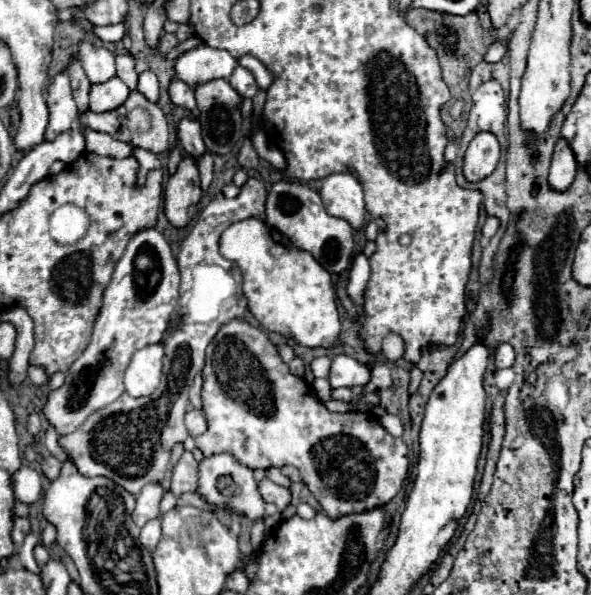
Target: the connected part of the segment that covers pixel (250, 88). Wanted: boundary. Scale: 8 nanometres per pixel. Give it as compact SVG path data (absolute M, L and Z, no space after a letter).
M238 66L232 72L230 84L238 90L238 94L242 94L242 98L252 98L258 92L258 86L256 86L256 80L254 80L252 72L246 70L246 68L242 68L242 66Z

